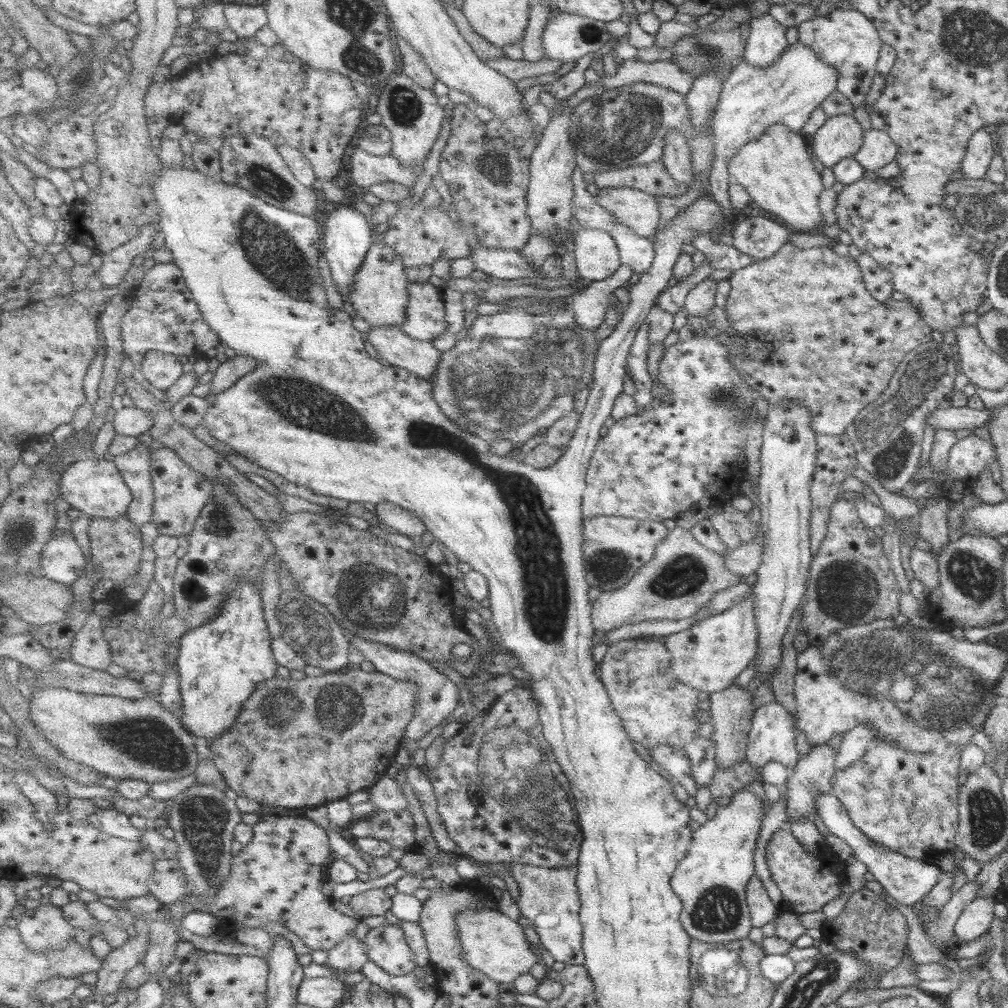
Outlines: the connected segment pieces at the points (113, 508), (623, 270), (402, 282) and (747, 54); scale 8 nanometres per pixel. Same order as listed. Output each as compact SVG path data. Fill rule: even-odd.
M90 458L71 464L60 478L61 498L71 508L78 509L87 516L101 518L117 518L128 513L133 501L130 487L127 486L119 468L112 458Z
M622 265L616 274L601 281L592 281L586 289L573 294L571 308L578 320L577 326L595 331L607 318L607 308L613 303L613 290L621 288L631 280L634 271Z
M374 242L350 290L350 301L357 314L372 326L400 326L406 321L410 301L409 278L399 253L384 242Z
M769 14L749 19L749 36L744 40L743 61L754 68L771 66L787 48L785 30Z

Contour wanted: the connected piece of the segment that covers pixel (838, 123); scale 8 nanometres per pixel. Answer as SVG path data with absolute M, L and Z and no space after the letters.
M851 115L828 117L809 137L808 147L823 167L832 168L842 158L852 157L861 146L862 130Z

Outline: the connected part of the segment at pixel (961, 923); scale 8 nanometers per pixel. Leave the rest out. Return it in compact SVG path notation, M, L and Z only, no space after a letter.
M986 896L975 897L967 903L953 925L954 935L959 943L967 943L977 939L989 930L989 924L993 920L993 907L996 902Z

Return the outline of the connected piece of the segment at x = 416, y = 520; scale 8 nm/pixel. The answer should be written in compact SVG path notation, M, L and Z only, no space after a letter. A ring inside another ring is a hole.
M381 502L377 505L375 516L387 527L409 538L415 538L427 532L425 523L419 515L393 502Z

